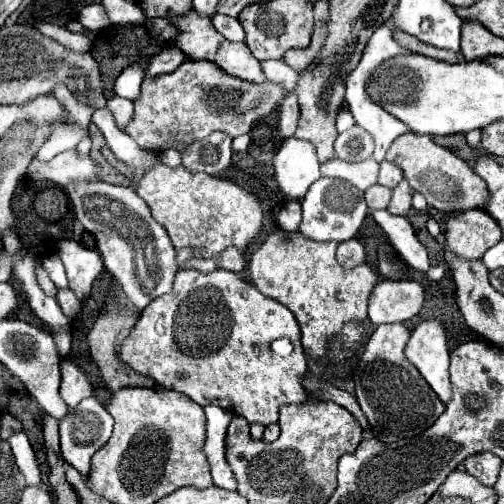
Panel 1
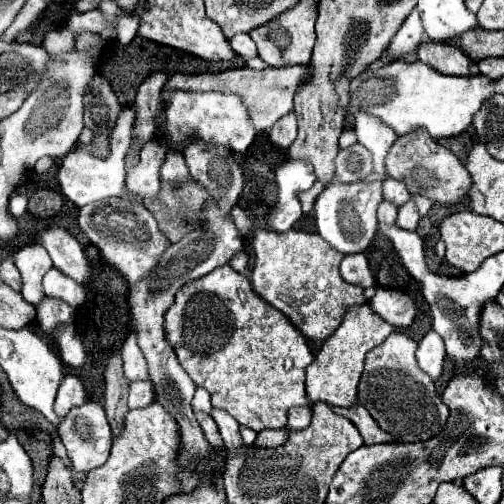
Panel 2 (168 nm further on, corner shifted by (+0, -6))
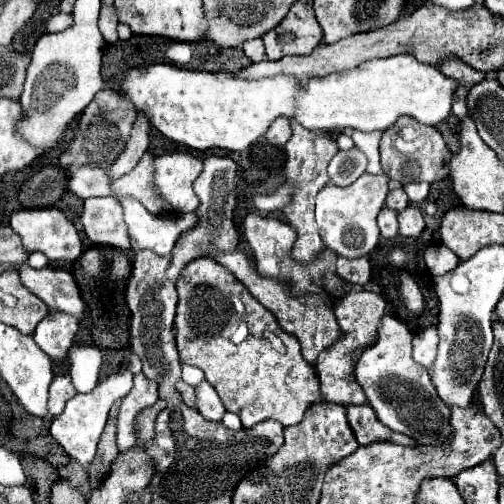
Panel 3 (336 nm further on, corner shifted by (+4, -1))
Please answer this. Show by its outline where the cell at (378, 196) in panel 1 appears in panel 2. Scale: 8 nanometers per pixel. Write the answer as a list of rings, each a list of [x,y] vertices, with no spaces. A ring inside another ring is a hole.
[[[383,200],[383,202],[379,204],[377,216],[379,216],[379,222],[385,222],[385,224],[395,224],[395,218],[397,218],[397,206],[395,206],[393,202]]]

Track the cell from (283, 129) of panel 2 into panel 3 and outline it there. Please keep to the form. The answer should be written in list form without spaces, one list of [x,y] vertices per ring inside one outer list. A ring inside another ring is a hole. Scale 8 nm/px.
[[[279,117],[277,121],[273,121],[273,125],[269,127],[269,131],[265,133],[265,139],[269,141],[269,145],[275,147],[283,147],[291,137],[291,127],[289,127],[289,119]]]

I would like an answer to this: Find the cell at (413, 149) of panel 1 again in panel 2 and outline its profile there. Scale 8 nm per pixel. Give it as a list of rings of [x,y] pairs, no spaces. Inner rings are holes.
[[[425,130],[399,136],[385,158],[385,168],[391,178],[403,180],[411,194],[427,196],[437,204],[457,204],[469,196],[471,174],[459,162],[459,158],[445,146],[437,144]]]

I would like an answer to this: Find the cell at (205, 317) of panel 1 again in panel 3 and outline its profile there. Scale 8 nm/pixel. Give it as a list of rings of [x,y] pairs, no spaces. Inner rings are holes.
[[[201,257],[191,261],[189,265],[185,265],[185,269],[177,279],[177,291],[179,291],[179,303],[177,303],[175,327],[177,327],[179,357],[187,365],[203,369],[205,379],[217,389],[225,409],[239,415],[243,427],[251,427],[267,419],[275,419],[285,427],[297,425],[303,419],[309,405],[323,401],[319,379],[315,375],[315,369],[303,359],[299,341],[293,335],[285,333],[275,321],[273,313],[267,311],[261,303],[257,303],[257,299],[251,297],[249,291],[223,265],[219,265],[211,257]],[[263,331],[271,331],[279,339],[283,339],[287,353],[279,355],[277,351],[273,351],[273,347],[263,339]]]

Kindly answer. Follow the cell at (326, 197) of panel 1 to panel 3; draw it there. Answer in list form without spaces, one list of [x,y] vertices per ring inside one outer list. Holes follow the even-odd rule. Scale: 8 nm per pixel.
[[[365,173],[349,187],[335,187],[327,185],[317,195],[317,207],[315,217],[319,225],[319,235],[325,241],[325,245],[341,255],[341,257],[363,257],[371,253],[377,247],[379,241],[379,227],[377,227],[377,215],[385,205],[385,197],[389,193],[389,177],[385,173],[381,175],[369,175]]]

